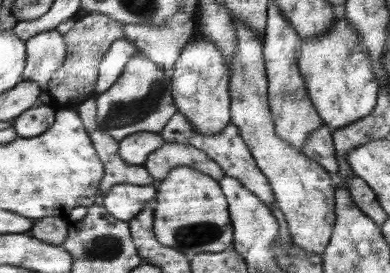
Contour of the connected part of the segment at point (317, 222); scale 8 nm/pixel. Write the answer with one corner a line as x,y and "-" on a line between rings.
241,20
236,22
238,54
232,64
233,123
241,131
258,168
269,178
277,207
288,223
291,240
308,252
323,254
329,246
336,224
336,181
324,166
302,154
301,149
282,139
276,132
276,124
268,96
268,70
265,68
264,45
254,29

